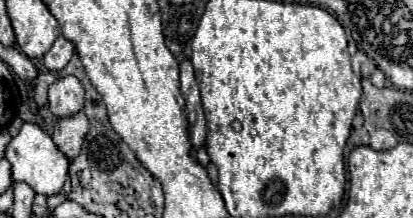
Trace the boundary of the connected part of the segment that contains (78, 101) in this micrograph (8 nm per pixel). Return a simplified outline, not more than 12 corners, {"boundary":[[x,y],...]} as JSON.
{"boundary":[[65,75],[49,87],[49,109],[69,117],[83,109],[83,85]]}

